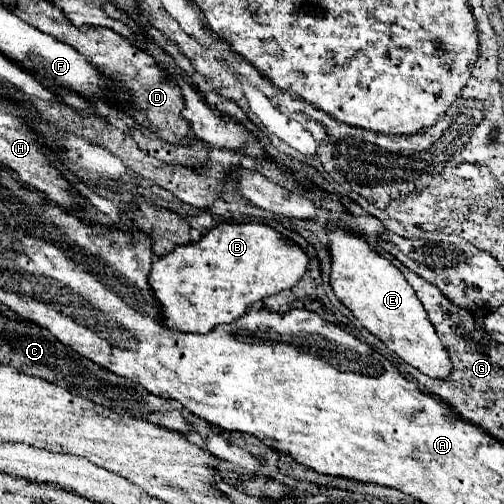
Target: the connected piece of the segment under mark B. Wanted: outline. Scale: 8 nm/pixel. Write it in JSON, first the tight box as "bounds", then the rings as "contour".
{"bounds":[149,223,309,333],"contour":[[[221,223],[199,243],[179,245],[159,257],[149,285],[161,303],[163,323],[173,331],[209,333],[219,323],[233,323],[253,303],[291,289],[305,273],[309,257],[279,231],[263,223]]]}

